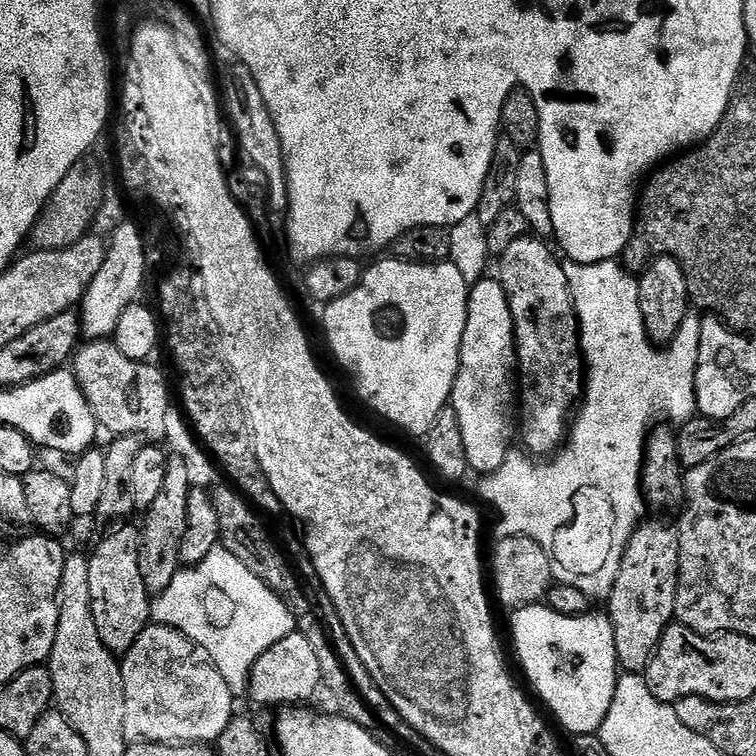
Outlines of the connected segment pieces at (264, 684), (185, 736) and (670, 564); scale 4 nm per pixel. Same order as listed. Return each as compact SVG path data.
M295 631L274 642L274 646L270 646L270 650L266 650L266 654L262 654L258 662L254 662L248 674L246 696L256 704L269 704L272 708L277 707L276 709L281 706L300 706L310 700L322 678L323 668L313 653L313 647L300 632Z
M149 623L148 628L138 634L138 642L134 642L134 646L123 653L120 673L124 687L124 735L129 741L150 744L216 742L234 715L234 693L226 678L222 678L218 666L214 666L210 654L165 624Z
M645 519L637 527L624 551L618 578L606 598L606 615L614 626L616 663L625 673L640 674L647 669L662 634L676 615L680 577L680 533L660 520Z

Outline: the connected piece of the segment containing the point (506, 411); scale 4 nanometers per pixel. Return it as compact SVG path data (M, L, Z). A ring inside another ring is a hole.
M483 278L471 285L468 289L466 330L460 343L460 361L450 407L460 427L468 468L479 474L493 472L502 466L513 447L514 405L518 400L518 388L514 383L515 338L510 304L499 279Z

